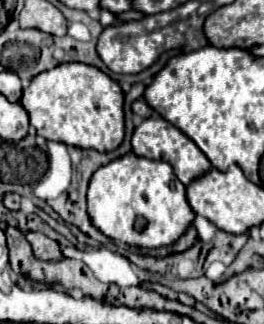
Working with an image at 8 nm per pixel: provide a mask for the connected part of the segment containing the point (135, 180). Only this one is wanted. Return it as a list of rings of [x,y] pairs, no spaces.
[[[133,152],[111,160],[91,176],[87,202],[91,222],[105,236],[137,248],[159,248],[173,244],[195,216],[185,198],[185,186],[179,178],[175,178],[171,166]]]

